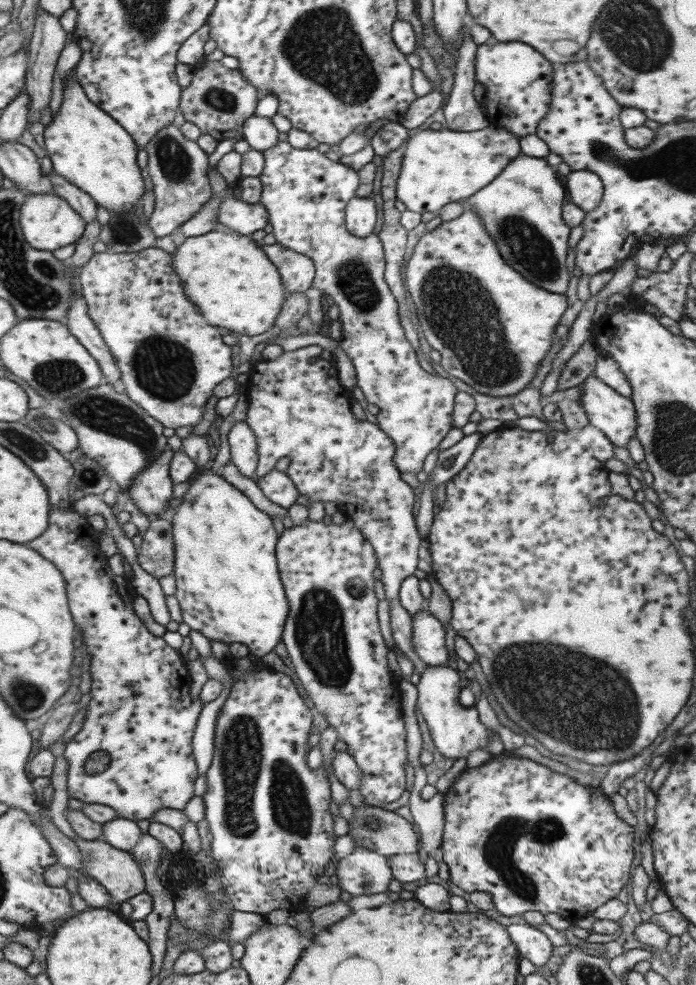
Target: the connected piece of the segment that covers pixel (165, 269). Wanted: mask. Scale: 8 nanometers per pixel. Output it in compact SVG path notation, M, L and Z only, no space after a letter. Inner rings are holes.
M154 246L127 253L106 250L94 253L81 268L79 277L88 314L110 347L122 374L125 394L163 427L176 430L200 424L214 390L234 372L234 362L230 345L222 340L223 334L216 326L210 326L210 322L202 318L200 310L186 298L172 256L173 253Z

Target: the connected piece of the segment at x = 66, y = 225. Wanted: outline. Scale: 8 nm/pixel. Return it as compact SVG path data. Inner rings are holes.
M29 194L20 206L20 226L28 244L36 250L50 251L77 243L84 234L86 222L74 208L58 194Z

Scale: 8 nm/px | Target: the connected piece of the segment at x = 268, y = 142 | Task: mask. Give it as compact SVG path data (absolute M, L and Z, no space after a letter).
M254 114L244 121L242 140L254 150L264 152L264 149L276 145L280 140L278 136L280 132L272 123L271 118Z

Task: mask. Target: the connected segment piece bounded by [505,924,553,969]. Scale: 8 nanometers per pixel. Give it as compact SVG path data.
M514 924L505 928L510 933L510 939L516 945L519 956L528 958L538 969L546 965L552 956L553 946L544 932L528 924Z

